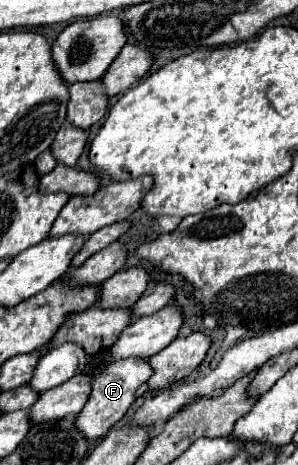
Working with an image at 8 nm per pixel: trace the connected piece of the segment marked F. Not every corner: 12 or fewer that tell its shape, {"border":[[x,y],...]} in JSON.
{"border":[[146,359],[118,361],[94,375],[74,419],[88,443],[124,417],[152,375]]}

